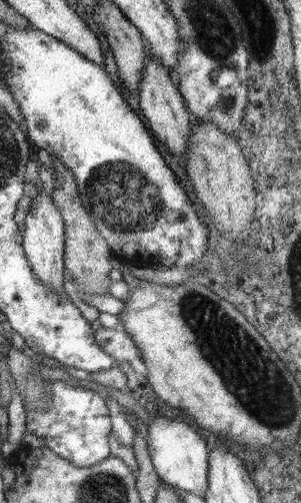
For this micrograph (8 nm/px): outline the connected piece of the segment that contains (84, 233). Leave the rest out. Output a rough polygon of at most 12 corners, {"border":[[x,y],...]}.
{"border":[[56,155],[51,198],[61,212],[65,268],[79,292],[108,294],[109,244]]}

